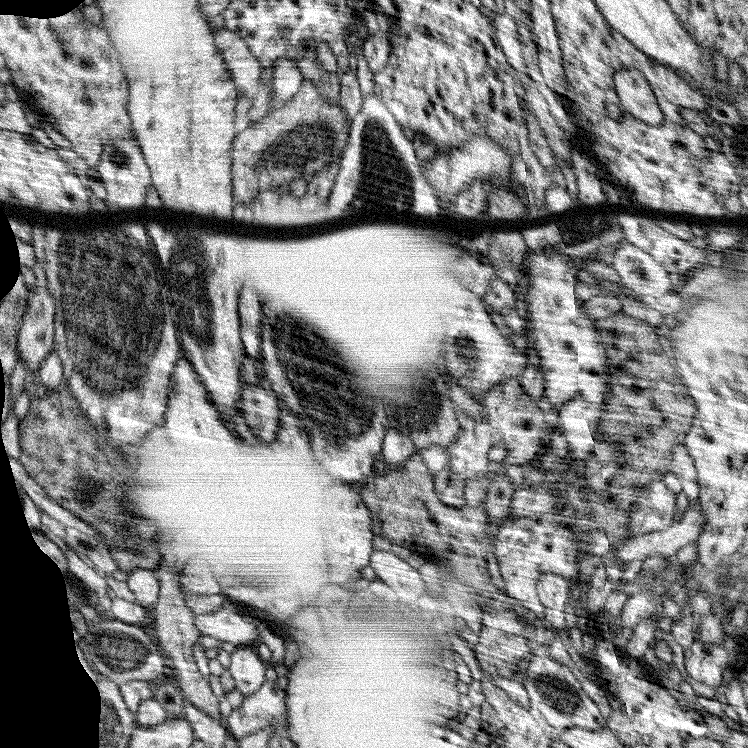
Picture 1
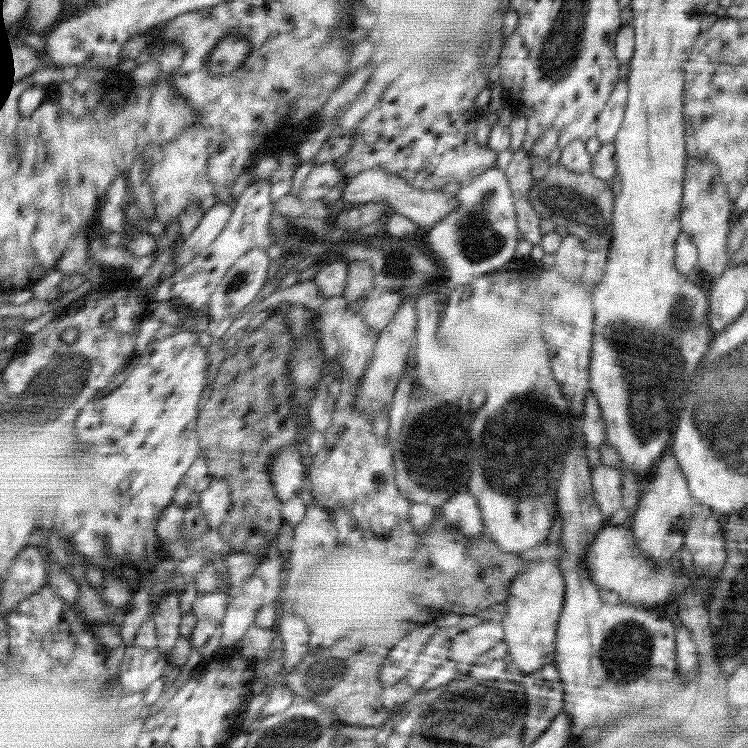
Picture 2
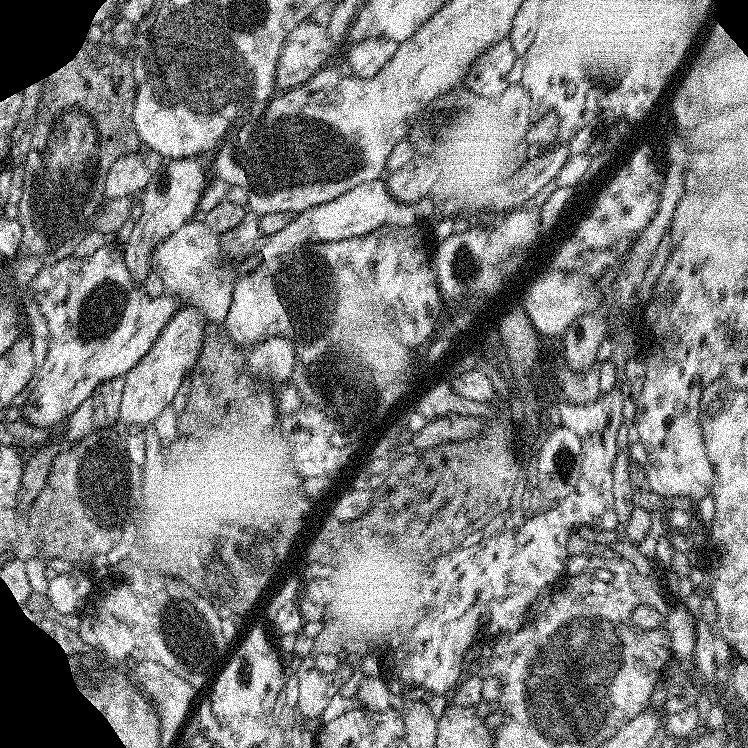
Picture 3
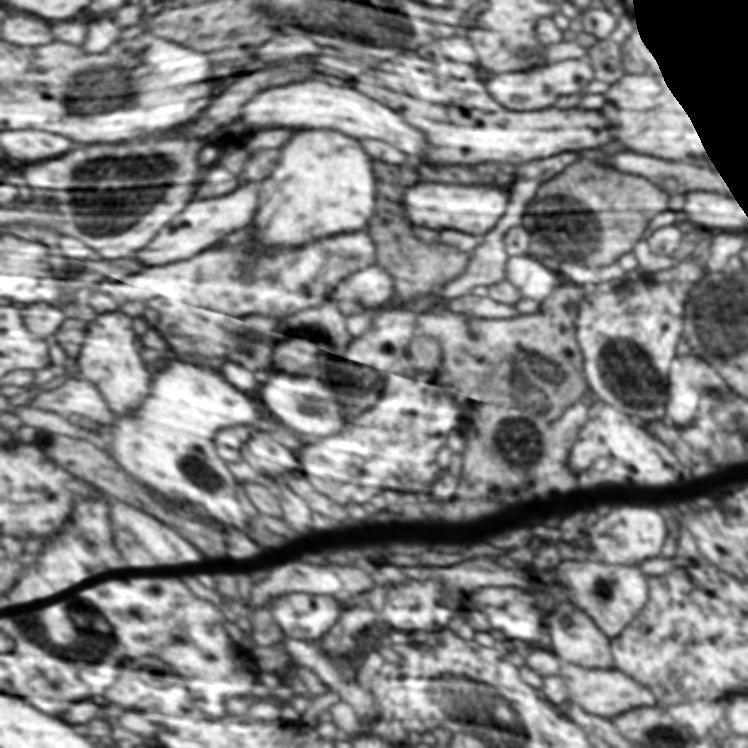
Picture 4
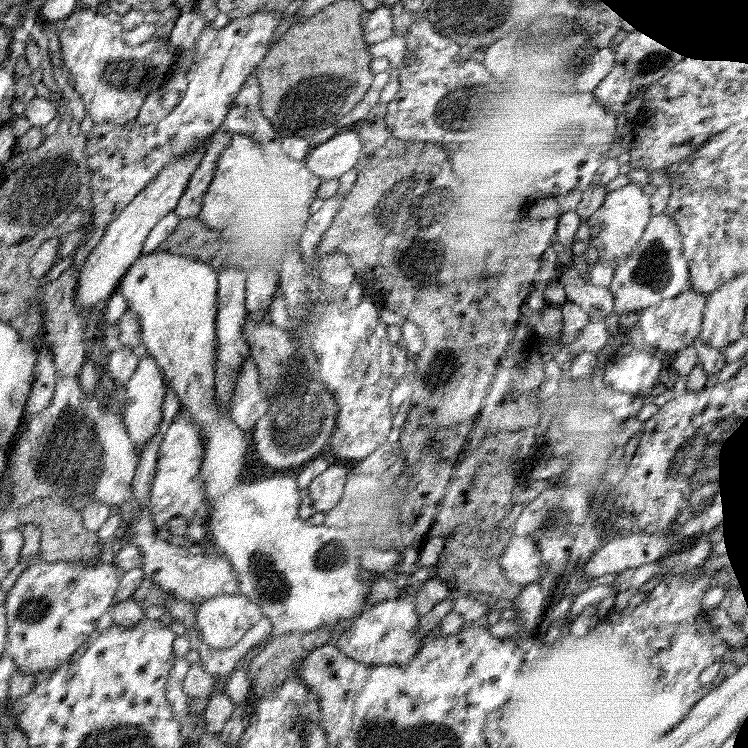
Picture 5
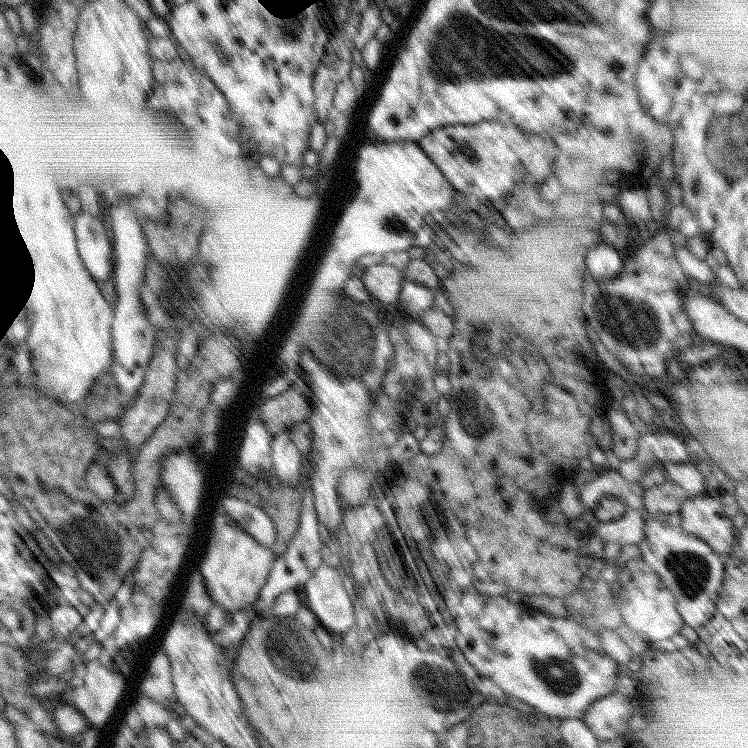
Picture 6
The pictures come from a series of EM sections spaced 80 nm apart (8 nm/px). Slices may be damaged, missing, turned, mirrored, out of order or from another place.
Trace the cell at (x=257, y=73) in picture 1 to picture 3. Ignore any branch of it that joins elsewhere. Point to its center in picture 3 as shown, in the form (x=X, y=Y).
(x=524, y=28)

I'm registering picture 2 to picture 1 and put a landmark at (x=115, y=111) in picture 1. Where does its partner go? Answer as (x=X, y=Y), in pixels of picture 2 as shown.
(x=697, y=133)

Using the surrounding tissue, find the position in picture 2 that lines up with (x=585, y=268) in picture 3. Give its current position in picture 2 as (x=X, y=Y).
(x=370, y=154)

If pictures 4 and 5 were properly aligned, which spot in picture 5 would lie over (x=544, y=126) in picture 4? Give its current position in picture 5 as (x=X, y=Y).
(x=210, y=83)

